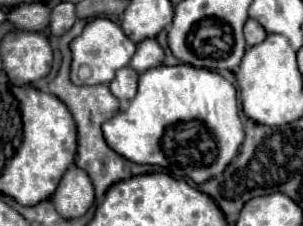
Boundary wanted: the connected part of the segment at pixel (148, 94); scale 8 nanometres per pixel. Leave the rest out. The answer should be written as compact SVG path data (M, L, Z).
M189 64L157 66L139 74L135 98L129 100L129 104L121 108L113 118L103 122L101 130L107 146L125 160L131 160L135 164L153 164L167 168L175 178L193 180L195 184L203 184L223 174L245 140L243 124L239 120L237 110L235 86L217 72L195 68Z

